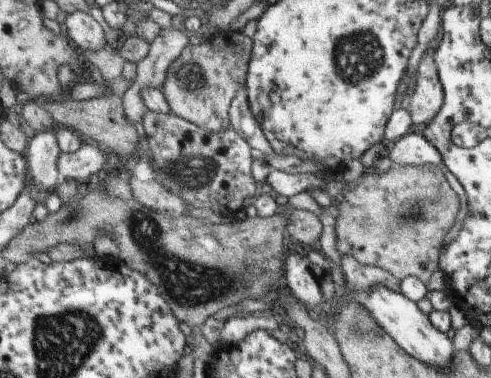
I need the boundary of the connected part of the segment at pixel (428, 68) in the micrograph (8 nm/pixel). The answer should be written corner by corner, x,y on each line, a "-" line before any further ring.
427,47
414,73
415,83
408,103
412,130
423,127
441,109
443,91
433,63
434,51

